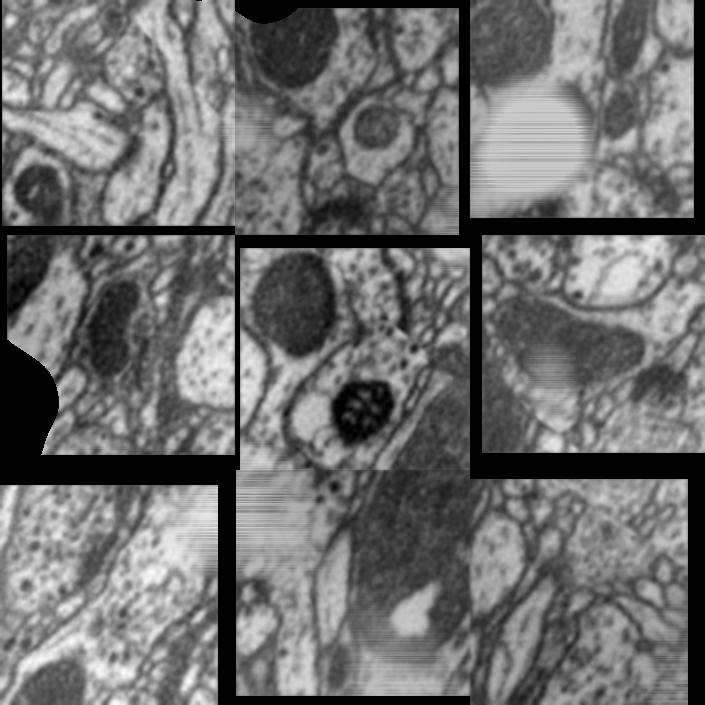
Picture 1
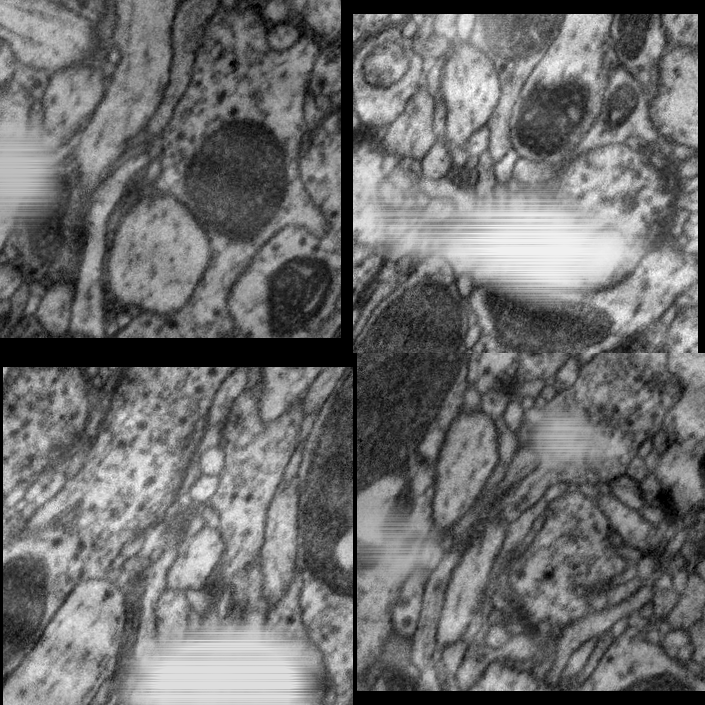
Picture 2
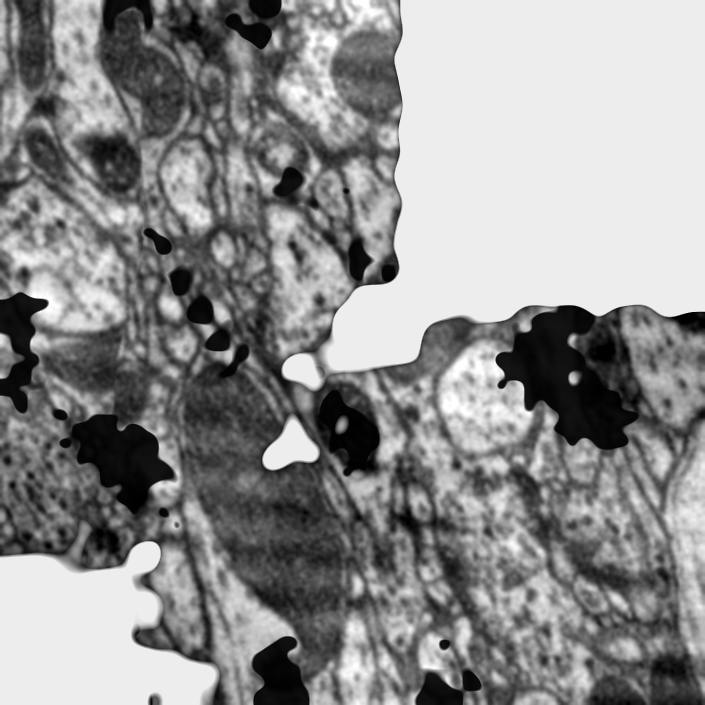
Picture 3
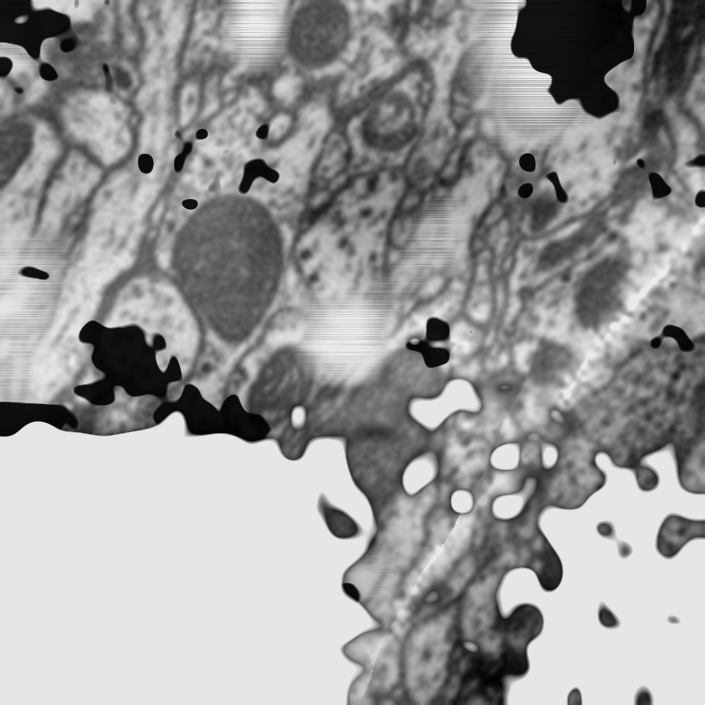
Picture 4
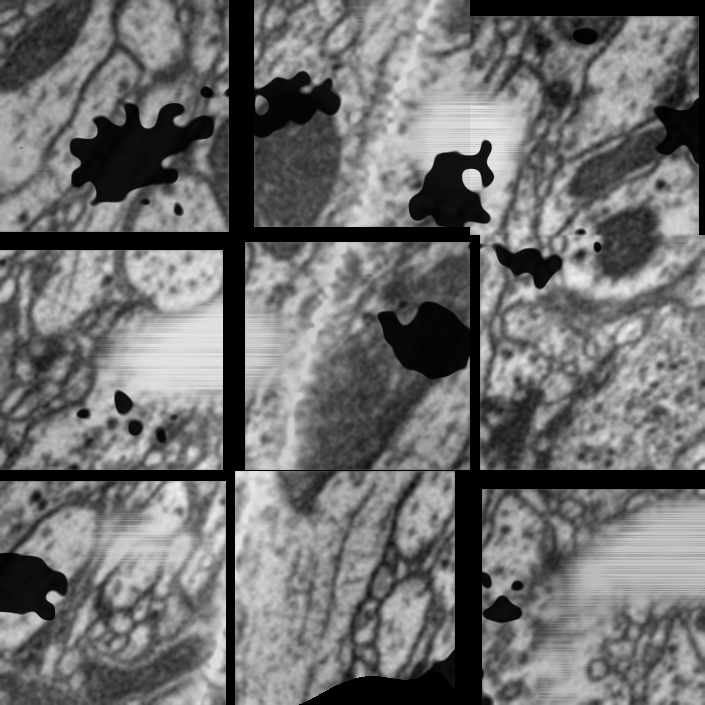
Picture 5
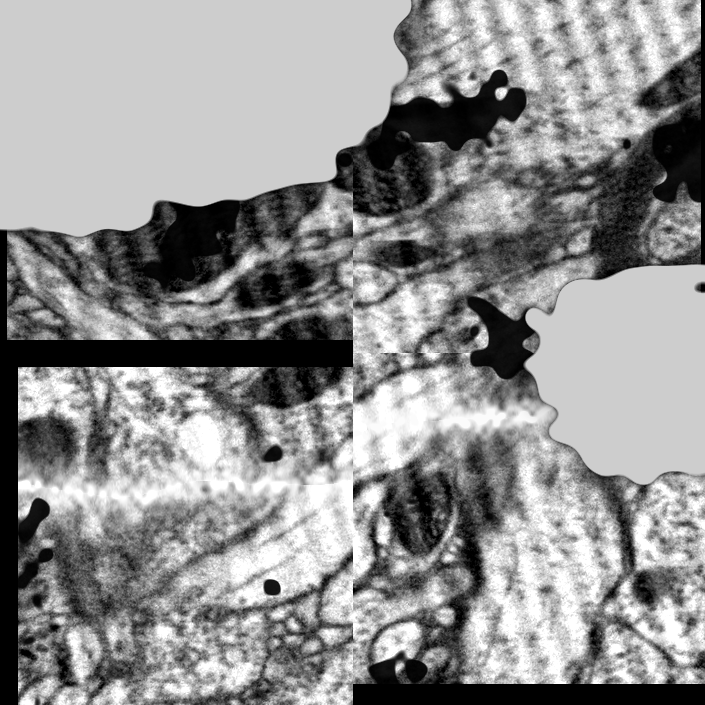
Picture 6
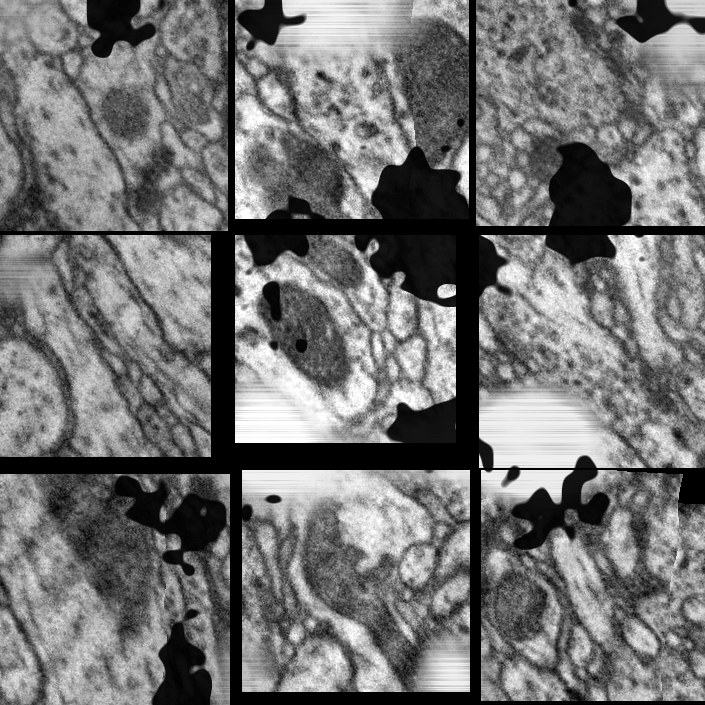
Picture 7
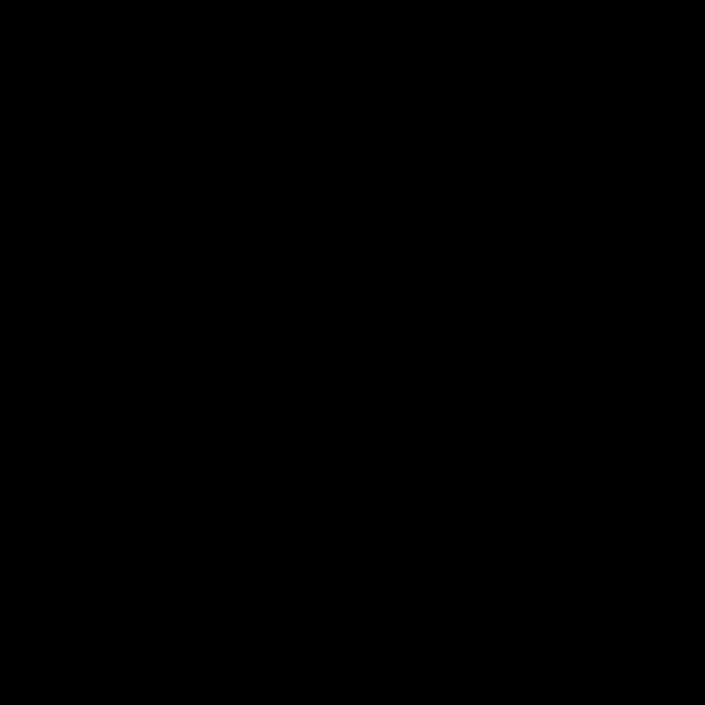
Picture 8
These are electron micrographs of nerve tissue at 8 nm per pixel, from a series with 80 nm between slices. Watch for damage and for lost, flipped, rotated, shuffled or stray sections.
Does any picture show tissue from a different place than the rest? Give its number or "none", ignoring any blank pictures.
6

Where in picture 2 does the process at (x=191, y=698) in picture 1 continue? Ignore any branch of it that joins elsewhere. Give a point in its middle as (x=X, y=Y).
(x=173, y=612)

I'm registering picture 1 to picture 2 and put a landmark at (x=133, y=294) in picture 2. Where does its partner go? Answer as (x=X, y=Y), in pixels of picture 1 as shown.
(x=196, y=397)

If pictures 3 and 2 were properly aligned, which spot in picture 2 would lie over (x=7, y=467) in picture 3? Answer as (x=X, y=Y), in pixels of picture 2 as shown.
(x=643, y=405)

